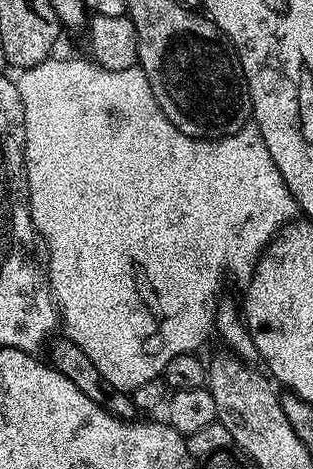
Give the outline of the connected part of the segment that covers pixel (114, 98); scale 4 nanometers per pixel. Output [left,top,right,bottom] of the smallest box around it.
[17,56,297,392]

